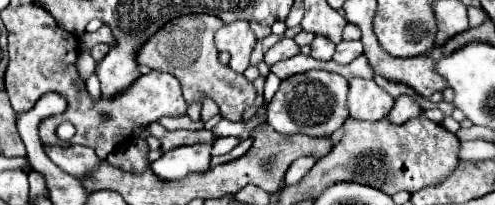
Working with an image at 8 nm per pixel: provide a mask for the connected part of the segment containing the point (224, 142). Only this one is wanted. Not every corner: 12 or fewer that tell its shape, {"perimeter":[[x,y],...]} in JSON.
{"perimeter":[[237,137],[217,139],[211,155],[225,155],[239,143]]}

